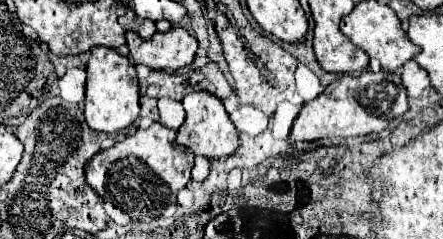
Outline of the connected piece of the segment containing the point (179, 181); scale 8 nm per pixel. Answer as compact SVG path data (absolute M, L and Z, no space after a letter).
M154 122L146 130L126 136L112 148L98 152L86 164L86 182L106 202L122 208L132 220L156 218L170 204L176 204L176 194L190 180L194 154L176 144L176 132Z

